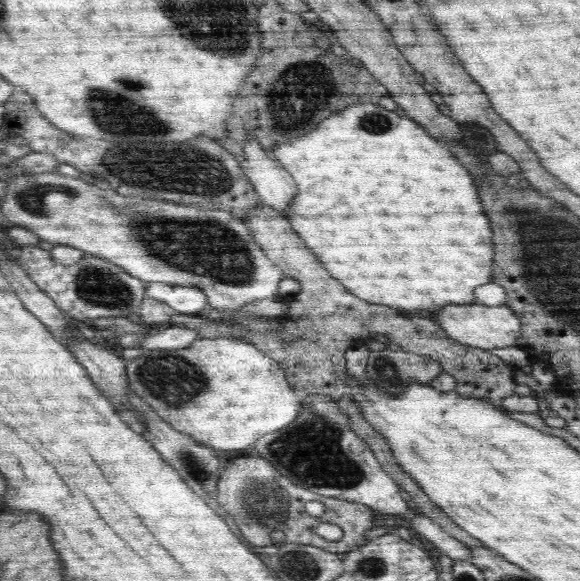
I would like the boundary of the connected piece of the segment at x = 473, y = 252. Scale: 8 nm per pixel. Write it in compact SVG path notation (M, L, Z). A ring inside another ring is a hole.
M357 102L347 107L349 109L345 109L343 113L325 119L317 127L317 131L305 135L303 139L295 139L272 150L272 156L283 163L283 167L293 175L299 187L299 195L293 203L293 209L289 211L291 227L301 235L305 245L319 257L325 269L335 279L339 279L339 283L345 285L353 295L364 301L375 305L388 305L404 311L411 311L411 309L433 311L437 309L437 305L473 305L477 302L473 295L475 289L479 285L492 282L493 230L489 225L489 218L485 217L471 174L457 162L455 156L449 153L443 141L427 133L413 118L398 115L397 111L389 111L379 104Z

